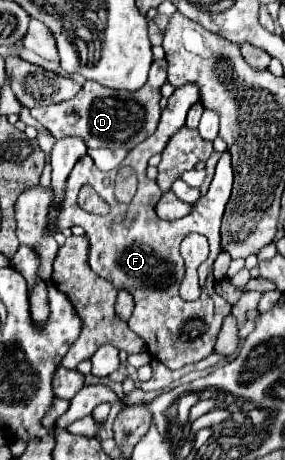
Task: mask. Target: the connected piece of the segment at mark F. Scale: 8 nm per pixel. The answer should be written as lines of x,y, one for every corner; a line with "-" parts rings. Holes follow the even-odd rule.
186,84
182,88
176,88
174,94
168,98
168,106
164,108
164,112
160,116
156,132
152,136
148,136
148,140
140,142
138,150
132,150
130,160
128,160
128,156
124,158
122,166
132,166
138,176
138,192
130,204
120,204
114,198
114,190
110,186
102,184
104,178
114,182
116,170
102,172
96,168
96,164
92,160
78,160
66,178
64,200
60,202
56,220
57,232
61,232
64,228
70,228
70,226
82,226
86,230
86,236
90,242
90,256
88,256
90,268
98,276
114,282
116,288
126,286
126,290
132,292
136,306
134,306
134,312
128,320
128,326
136,334
140,334
140,338
146,342
148,352
156,360
160,360
164,366
168,366
170,370
178,370
182,366
194,364
194,362
210,356
214,352
214,344
216,344
216,336
220,332
222,320
232,310
232,306
222,296
216,294
214,274
212,274
212,264
222,250
222,246
220,246
220,220
224,214
224,206
230,198
230,190
232,190
230,152
224,152
220,156
218,164
216,164
214,180
208,188
208,194
200,196
194,210
180,220
162,220
156,216
156,204
162,196
162,190
158,188
156,180
150,180
146,176
148,158
154,154
160,154
164,150
170,136
176,134
184,126
186,112
198,98
200,98
200,92
198,92
198,86
194,86
194,84
-
84,184
94,186
96,192
108,202
110,212
106,216
88,214
78,206
76,196
-
190,232
198,232
208,238
210,256
198,268
200,286
202,286
200,298
194,302
184,302
178,294
178,286
184,278
184,260
180,256
180,242

